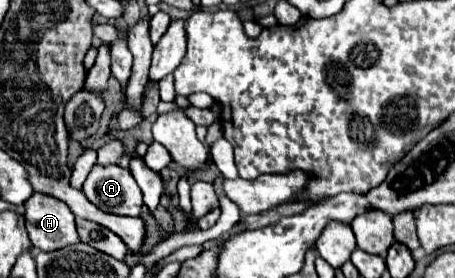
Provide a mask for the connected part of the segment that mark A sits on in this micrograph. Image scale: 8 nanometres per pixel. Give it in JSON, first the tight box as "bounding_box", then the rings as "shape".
{"bounding_box":[83,164,143,216],"shape":[[[95,164],[95,168],[91,170],[91,174],[87,176],[87,180],[83,184],[83,194],[97,208],[101,208],[103,212],[111,212],[111,214],[139,216],[141,208],[143,208],[141,190],[139,190],[137,182],[133,180],[133,176],[129,176],[129,170],[121,168],[121,166],[105,166],[105,168],[101,168],[99,164]]]}

